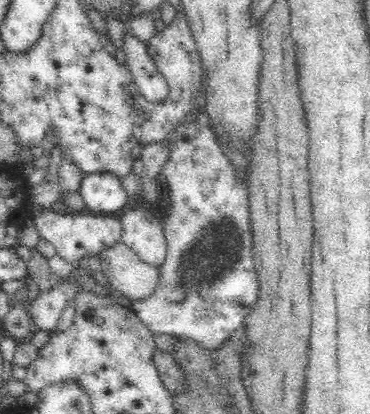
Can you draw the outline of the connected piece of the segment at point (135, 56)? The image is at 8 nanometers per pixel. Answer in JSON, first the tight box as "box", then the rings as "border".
{"box":[123,32,170,103],"border":[[[125,32],[123,50],[132,69],[133,80],[140,93],[153,103],[163,103],[170,88],[164,75],[151,60],[146,43],[131,32]]]}

